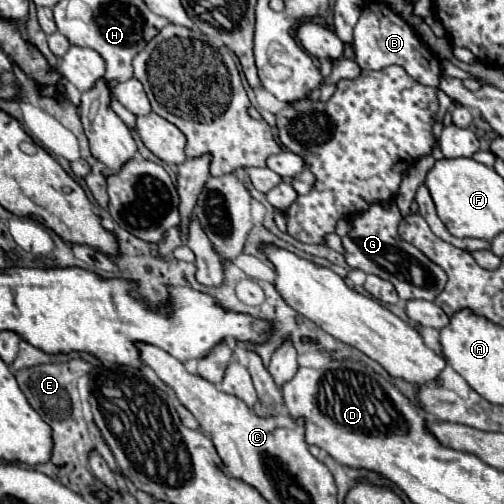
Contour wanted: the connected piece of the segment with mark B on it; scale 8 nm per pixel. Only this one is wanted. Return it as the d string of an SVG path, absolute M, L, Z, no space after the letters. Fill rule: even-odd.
M372 1L364 7L354 27L354 53L356 53L356 63L360 65L360 69L378 71L390 65L398 65L422 85L438 87L438 81L442 75L438 57L422 43L414 27L408 25L390 5L382 1Z

